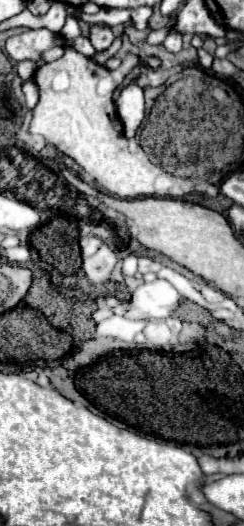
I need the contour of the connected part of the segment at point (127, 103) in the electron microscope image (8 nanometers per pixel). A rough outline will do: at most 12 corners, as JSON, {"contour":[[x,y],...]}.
{"contour":[[138,83],[122,87],[116,111],[124,133],[134,139],[144,121],[144,89]]}

